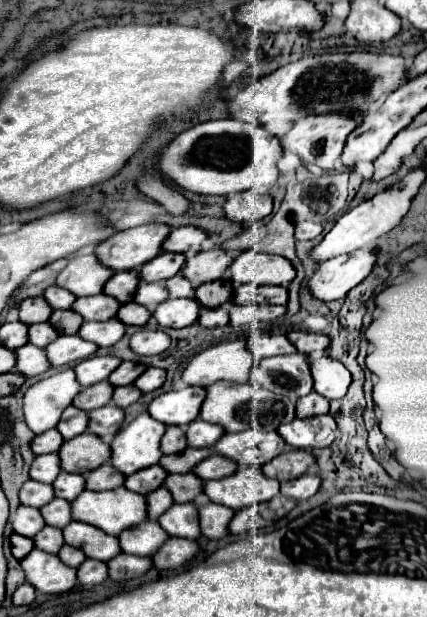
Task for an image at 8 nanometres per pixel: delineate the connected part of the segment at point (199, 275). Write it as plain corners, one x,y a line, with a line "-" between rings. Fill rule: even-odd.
220,248
210,250
210,252
198,252
196,256
186,260
186,264
182,268
182,274
194,286
200,286
200,284
206,284
206,282
220,280
226,274
230,262
232,262
232,256
228,256

